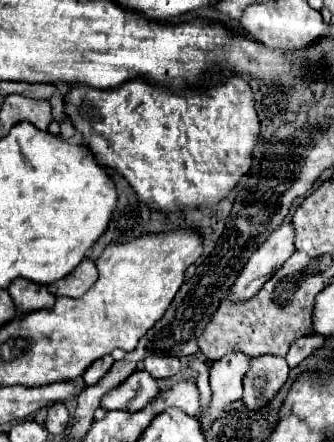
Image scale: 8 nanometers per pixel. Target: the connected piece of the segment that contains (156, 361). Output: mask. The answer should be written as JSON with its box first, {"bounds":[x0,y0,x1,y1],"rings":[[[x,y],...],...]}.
{"bounds":[144,356,180,380],"rings":[[[146,356],[144,366],[158,380],[180,372],[180,360],[176,356]]]}

